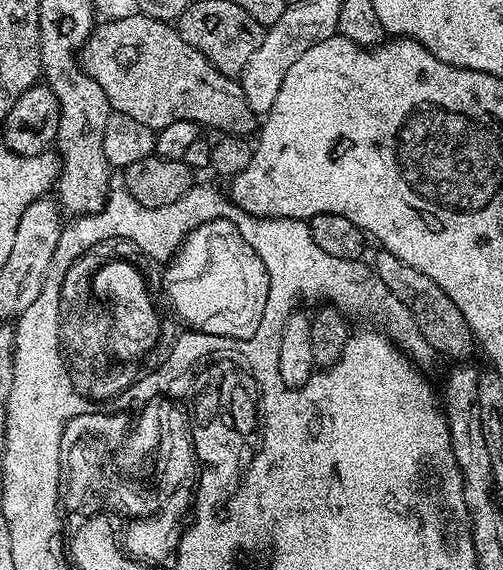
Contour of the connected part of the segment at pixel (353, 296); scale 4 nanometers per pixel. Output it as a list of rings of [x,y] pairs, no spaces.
[[[238,206],[225,207],[227,216],[235,217],[244,236],[263,253],[266,261],[266,274],[270,276],[269,302],[286,317],[301,307],[303,300],[318,300],[331,302],[342,313],[349,317],[360,316],[364,308],[377,308],[384,312],[384,324],[387,335],[407,355],[413,364],[428,370],[434,359],[434,353],[429,342],[420,336],[418,326],[412,321],[412,313],[405,308],[404,303],[390,292],[386,282],[378,278],[375,267],[371,263],[364,264],[363,259],[347,260],[334,258],[334,254],[326,254],[318,242],[310,234],[307,223],[303,220],[291,220],[281,216],[261,218],[251,216]]]

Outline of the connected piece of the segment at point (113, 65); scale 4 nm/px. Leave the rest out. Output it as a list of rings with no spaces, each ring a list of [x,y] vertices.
[[[137,14],[130,18],[118,18],[117,20],[104,20],[97,23],[87,40],[84,41],[78,52],[80,65],[84,67],[84,72],[94,78],[94,82],[98,82],[98,86],[102,86],[106,98],[110,102],[113,112],[121,112],[127,114],[130,118],[134,118],[138,122],[142,122],[142,126],[150,126],[154,130],[160,129],[162,126],[170,126],[170,122],[178,122],[179,120],[189,120],[195,124],[203,126],[205,129],[217,128],[217,133],[227,134],[230,136],[247,137],[248,132],[255,133],[258,128],[258,116],[250,110],[250,102],[246,102],[246,94],[242,90],[239,79],[222,74],[217,70],[210,61],[202,54],[198,54],[198,50],[194,50],[194,46],[190,46],[190,42],[186,42],[180,37],[179,31],[167,20],[155,20],[143,14]]]

